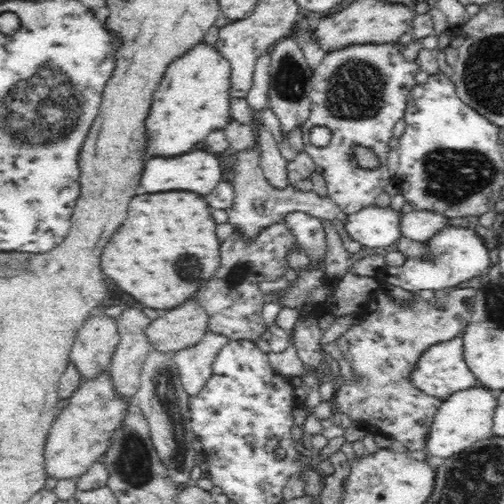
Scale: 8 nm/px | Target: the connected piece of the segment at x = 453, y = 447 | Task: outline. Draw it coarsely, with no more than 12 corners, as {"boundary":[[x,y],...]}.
{"boundary":[[481,385],[436,410],[424,456],[441,461],[490,439],[497,392]]}

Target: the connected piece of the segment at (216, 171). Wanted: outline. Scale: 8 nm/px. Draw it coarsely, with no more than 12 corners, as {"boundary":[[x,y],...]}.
{"boundary":[[208,150],[144,166],[144,192],[210,194],[222,181],[220,160]]}

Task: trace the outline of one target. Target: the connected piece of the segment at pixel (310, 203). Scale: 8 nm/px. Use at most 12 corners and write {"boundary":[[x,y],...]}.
{"boundary":[[260,145],[236,152],[228,220],[245,242],[304,212],[336,223],[328,196],[274,188]]}

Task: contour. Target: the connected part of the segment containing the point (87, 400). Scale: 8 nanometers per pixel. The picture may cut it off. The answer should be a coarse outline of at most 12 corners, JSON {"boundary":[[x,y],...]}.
{"boundary":[[110,375],[82,378],[44,449],[46,478],[104,456],[132,400]]}

